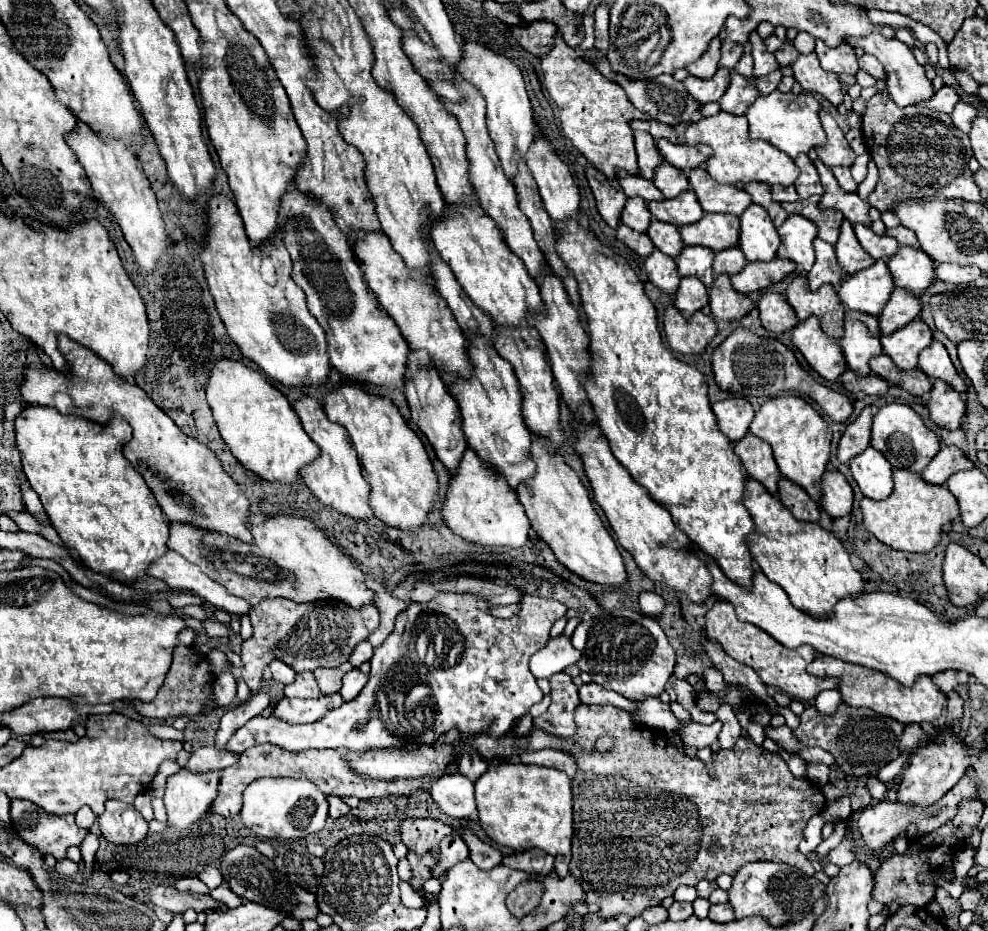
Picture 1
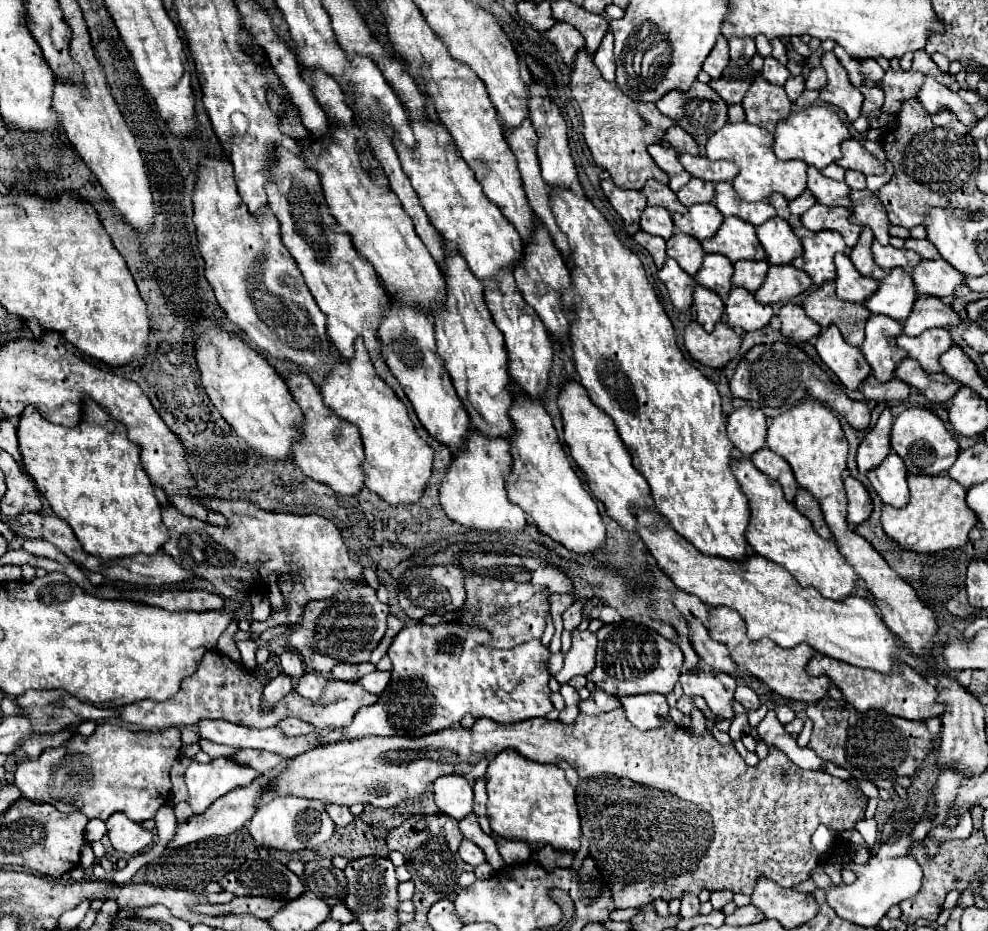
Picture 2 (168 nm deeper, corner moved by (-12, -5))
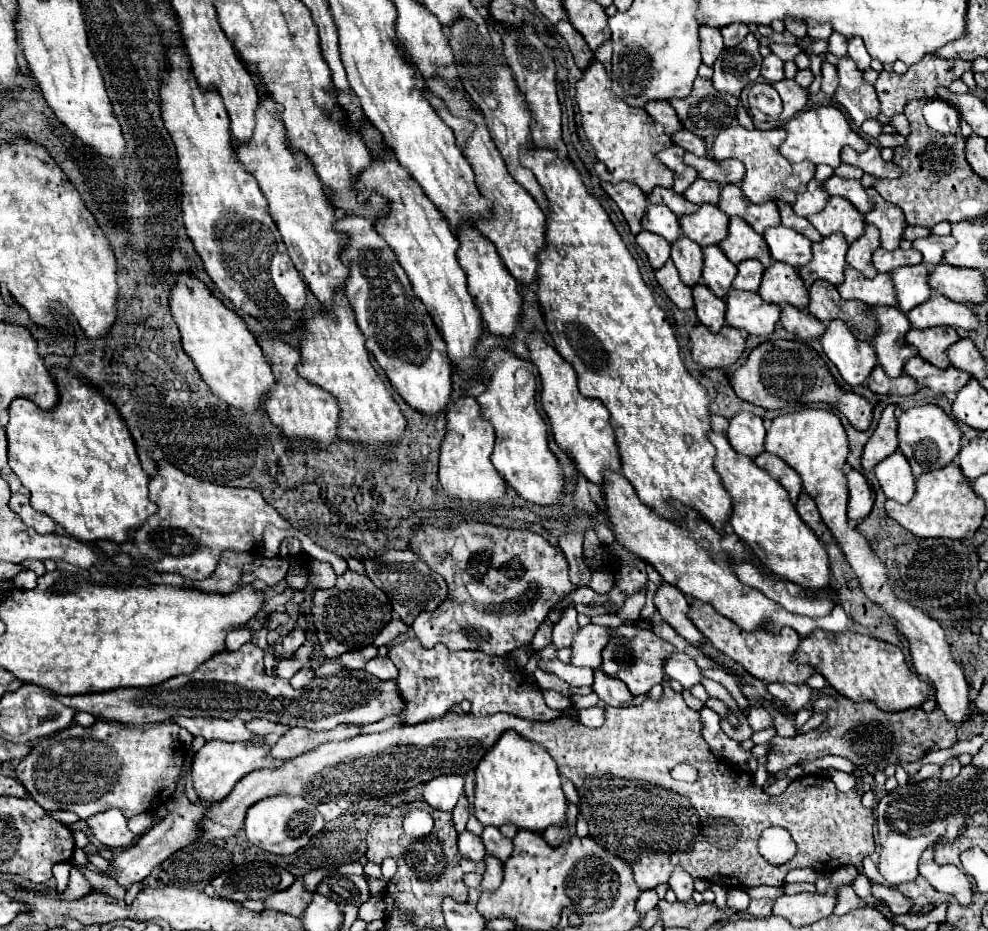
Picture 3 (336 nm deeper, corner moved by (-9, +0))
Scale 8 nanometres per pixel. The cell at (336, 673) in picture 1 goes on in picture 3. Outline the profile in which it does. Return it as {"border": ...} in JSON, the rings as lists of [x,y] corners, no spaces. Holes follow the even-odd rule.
{"border":[[[366,646],[364,650],[354,650],[354,652],[348,652],[348,654],[342,654],[340,656],[340,664],[348,670],[360,670],[366,666],[368,660],[376,658],[378,650],[374,646]]]}

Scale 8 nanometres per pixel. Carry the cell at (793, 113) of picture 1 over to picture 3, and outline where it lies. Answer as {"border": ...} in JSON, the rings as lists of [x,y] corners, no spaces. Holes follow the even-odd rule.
{"border":[[[822,104],[822,106],[812,106],[804,110],[802,114],[794,116],[784,124],[784,130],[788,132],[786,140],[780,146],[780,154],[790,160],[790,162],[802,162],[810,160],[812,164],[828,164],[832,168],[840,166],[840,150],[842,146],[852,146],[854,150],[866,150],[868,142],[864,142],[848,124],[846,116],[832,104]]]}

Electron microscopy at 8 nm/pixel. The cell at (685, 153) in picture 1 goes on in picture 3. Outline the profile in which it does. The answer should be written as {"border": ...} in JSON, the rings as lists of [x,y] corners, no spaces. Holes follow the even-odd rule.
{"border":[[[690,152],[684,154],[684,164],[692,166],[698,170],[698,176],[704,178],[704,180],[714,180],[714,182],[720,182],[720,184],[738,184],[742,178],[744,178],[744,164],[738,162],[738,160],[714,160],[710,156],[694,156]]]}

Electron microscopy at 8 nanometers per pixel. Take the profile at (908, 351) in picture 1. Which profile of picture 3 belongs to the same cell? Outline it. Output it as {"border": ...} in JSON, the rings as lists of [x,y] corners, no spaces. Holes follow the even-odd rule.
{"border":[[[912,328],[906,334],[906,342],[918,350],[918,356],[928,360],[936,368],[948,368],[946,348],[952,346],[956,340],[960,340],[958,332],[954,328],[928,328],[928,330],[916,330]]]}

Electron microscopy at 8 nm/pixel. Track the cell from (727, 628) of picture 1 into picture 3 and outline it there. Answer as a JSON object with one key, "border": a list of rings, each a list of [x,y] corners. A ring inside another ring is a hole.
{"border":[[[700,600],[692,602],[688,616],[718,652],[726,654],[736,664],[740,664],[748,674],[752,674],[754,678],[758,678],[758,680],[762,680],[766,684],[770,684],[770,682],[804,684],[812,674],[816,674],[816,670],[812,666],[804,666],[804,664],[794,664],[792,662],[792,656],[794,656],[794,652],[796,652],[796,648],[800,644],[800,636],[792,628],[782,628],[782,632],[776,634],[776,636],[766,632],[766,630],[744,632],[732,620],[724,618],[718,610],[714,610],[714,606],[710,606],[706,602],[700,602]]]}

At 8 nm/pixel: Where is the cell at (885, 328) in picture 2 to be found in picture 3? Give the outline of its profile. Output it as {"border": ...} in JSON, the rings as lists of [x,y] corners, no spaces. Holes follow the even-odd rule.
{"border":[[[876,306],[872,312],[878,318],[878,332],[870,342],[882,370],[890,378],[896,378],[902,374],[904,362],[916,354],[916,348],[904,340],[904,334],[912,326],[906,314],[902,314],[896,306]]]}

